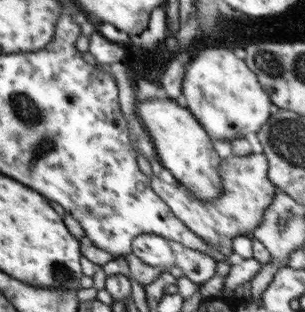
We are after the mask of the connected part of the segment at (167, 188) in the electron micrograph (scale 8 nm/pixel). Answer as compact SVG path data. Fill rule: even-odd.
M249 154L248 156L232 155L223 159L219 167L219 176L223 183L223 192L212 201L198 199L179 182L167 183L153 176L150 185L161 200L169 206L171 212L184 222L184 225L208 242L215 250L230 255L232 238L250 236L253 230L261 224L266 208L271 204L277 193L276 186L268 177L268 162L264 154Z

